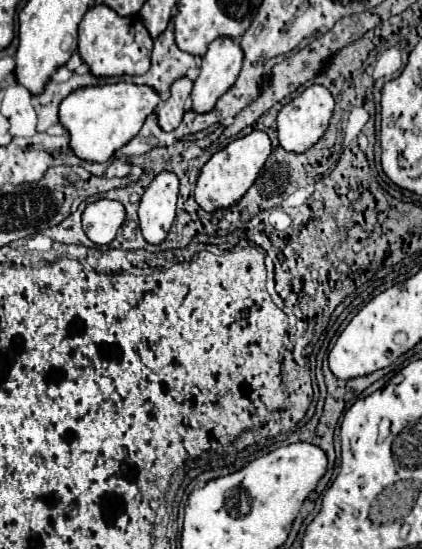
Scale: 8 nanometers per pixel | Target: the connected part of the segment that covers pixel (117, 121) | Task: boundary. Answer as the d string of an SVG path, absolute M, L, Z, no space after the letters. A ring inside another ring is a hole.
M105 84L87 86L69 94L59 106L59 120L71 134L71 148L75 154L89 162L107 162L115 150L135 138L147 116L155 112L161 96L151 86L137 84Z

